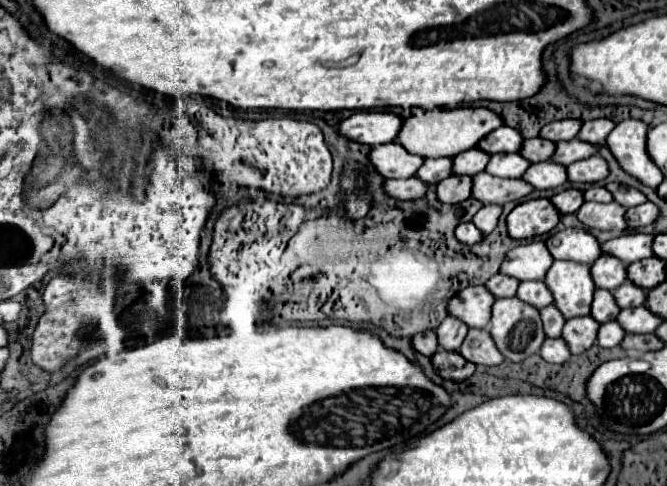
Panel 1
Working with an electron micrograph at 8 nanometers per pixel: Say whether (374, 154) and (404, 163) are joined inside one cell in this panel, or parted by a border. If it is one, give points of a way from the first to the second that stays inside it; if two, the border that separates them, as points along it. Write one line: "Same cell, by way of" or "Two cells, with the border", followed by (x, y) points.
Same cell, by way of (389, 159)

